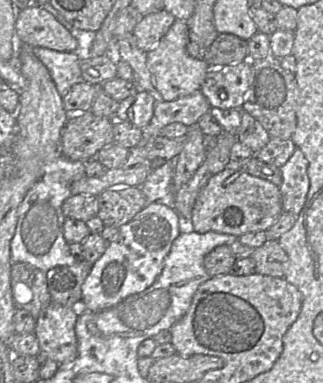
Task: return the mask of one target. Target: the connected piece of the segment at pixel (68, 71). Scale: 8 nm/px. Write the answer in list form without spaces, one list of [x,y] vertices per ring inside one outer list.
[[[32,48],[34,55],[45,65],[61,97],[82,81],[80,69],[81,54],[59,52],[48,48]]]

